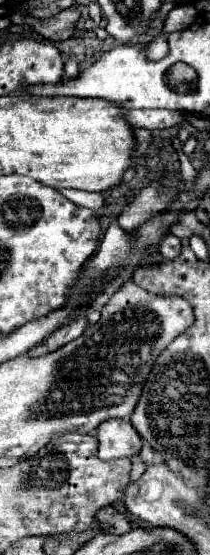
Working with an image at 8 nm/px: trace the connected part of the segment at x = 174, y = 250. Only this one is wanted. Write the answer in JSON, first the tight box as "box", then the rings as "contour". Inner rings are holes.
{"box":[160,235,182,259],"contour":[[[168,235],[168,239],[164,239],[164,243],[160,243],[160,253],[166,257],[166,259],[176,259],[180,253],[182,253],[182,243],[178,237],[174,235]]]}

